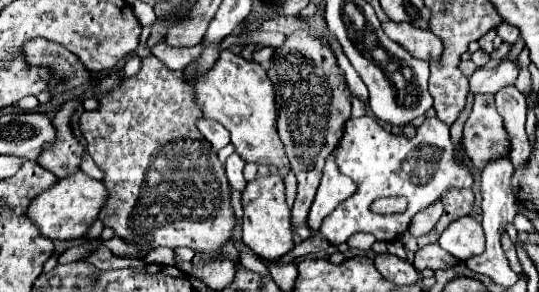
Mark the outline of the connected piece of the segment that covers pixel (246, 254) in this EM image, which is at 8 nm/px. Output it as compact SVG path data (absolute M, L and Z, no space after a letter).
M236 243L236 247L238 247L238 251L242 253L242 255L240 255L240 263L242 263L246 269L250 269L250 271L254 271L254 273L258 273L258 275L268 275L266 265L264 265L250 249L246 249L242 243Z

